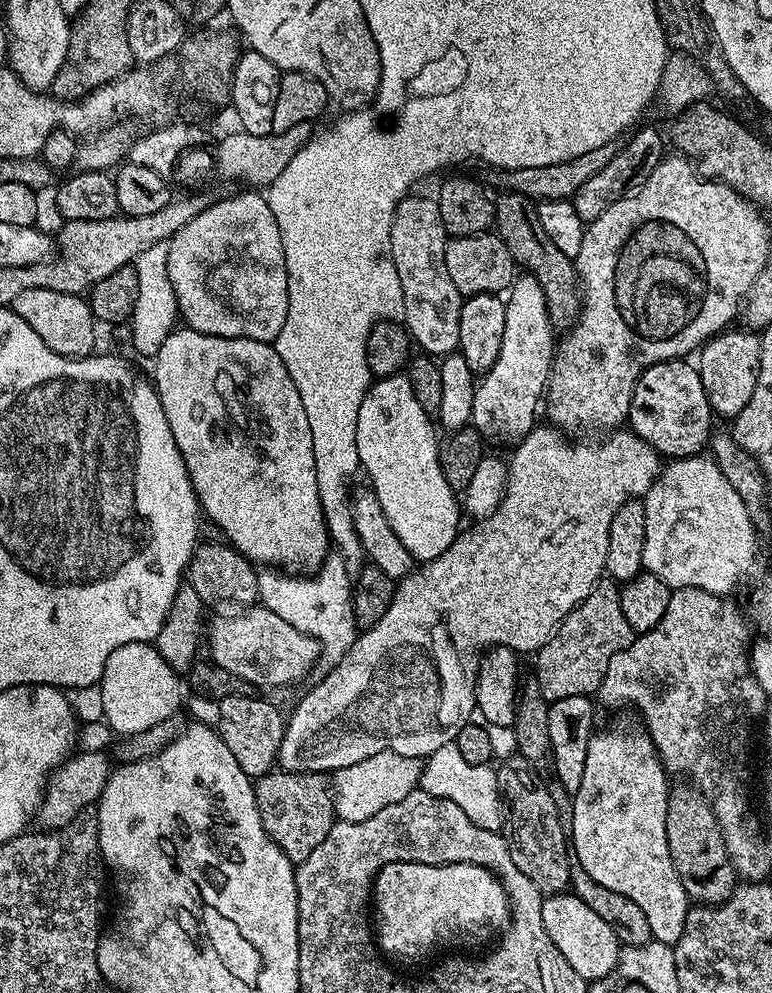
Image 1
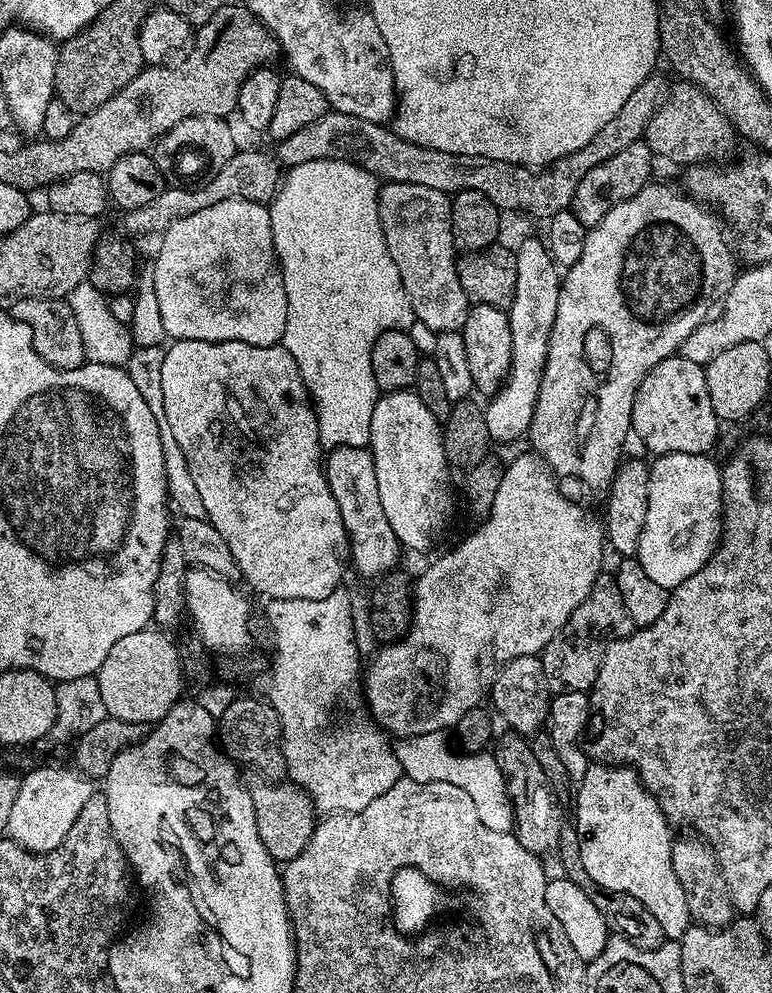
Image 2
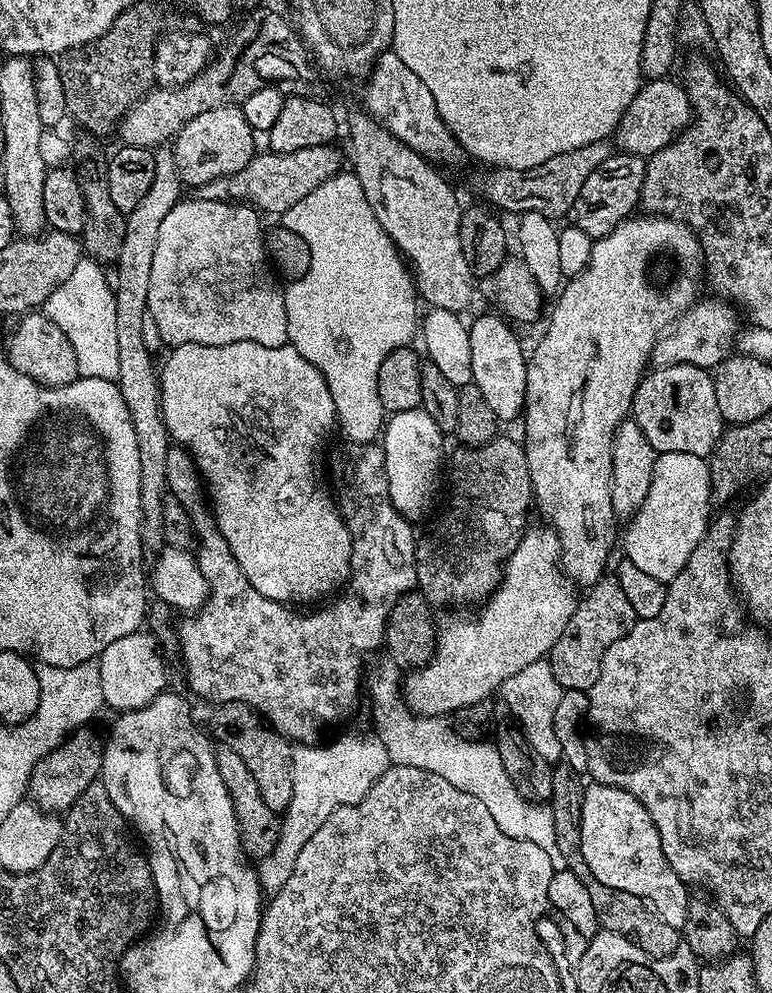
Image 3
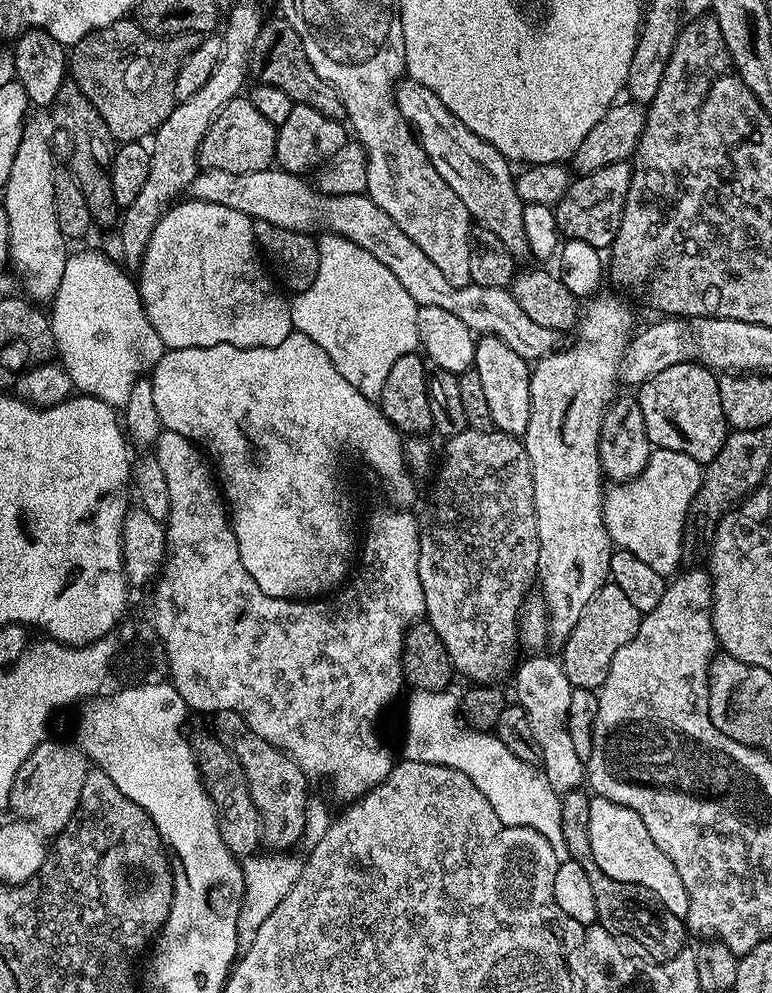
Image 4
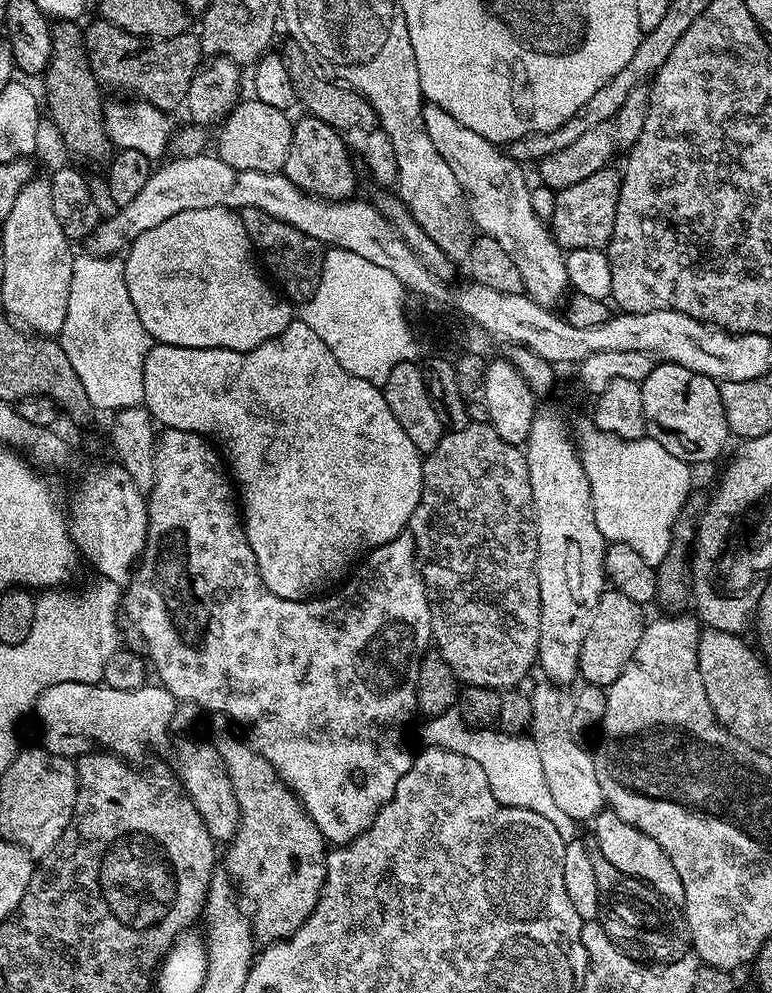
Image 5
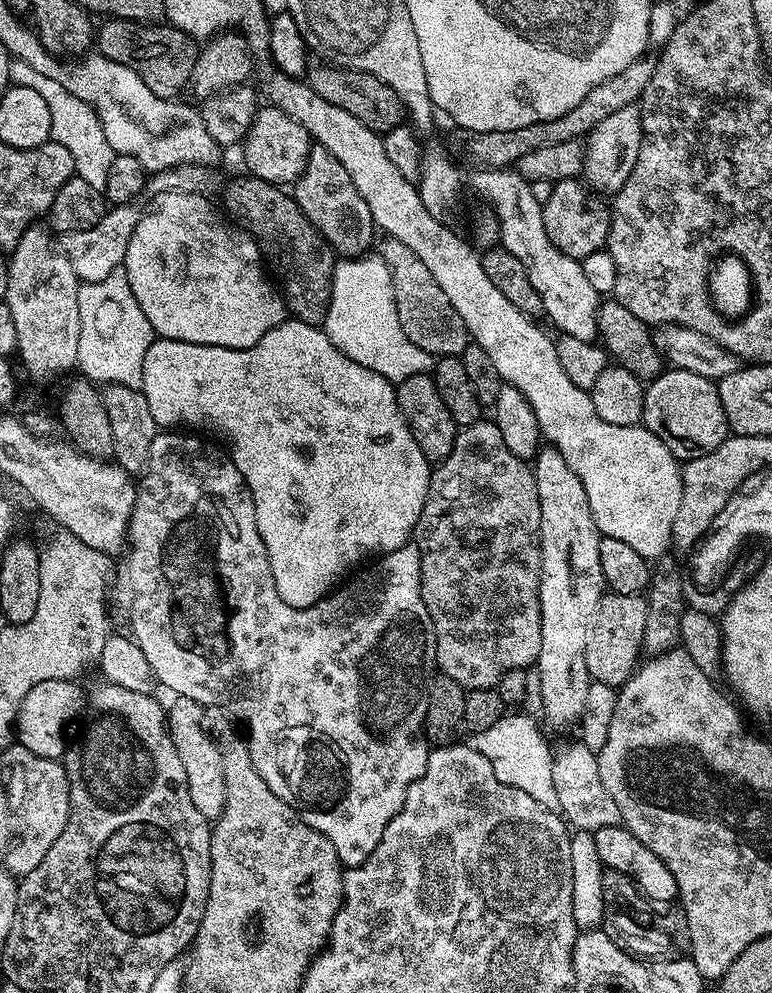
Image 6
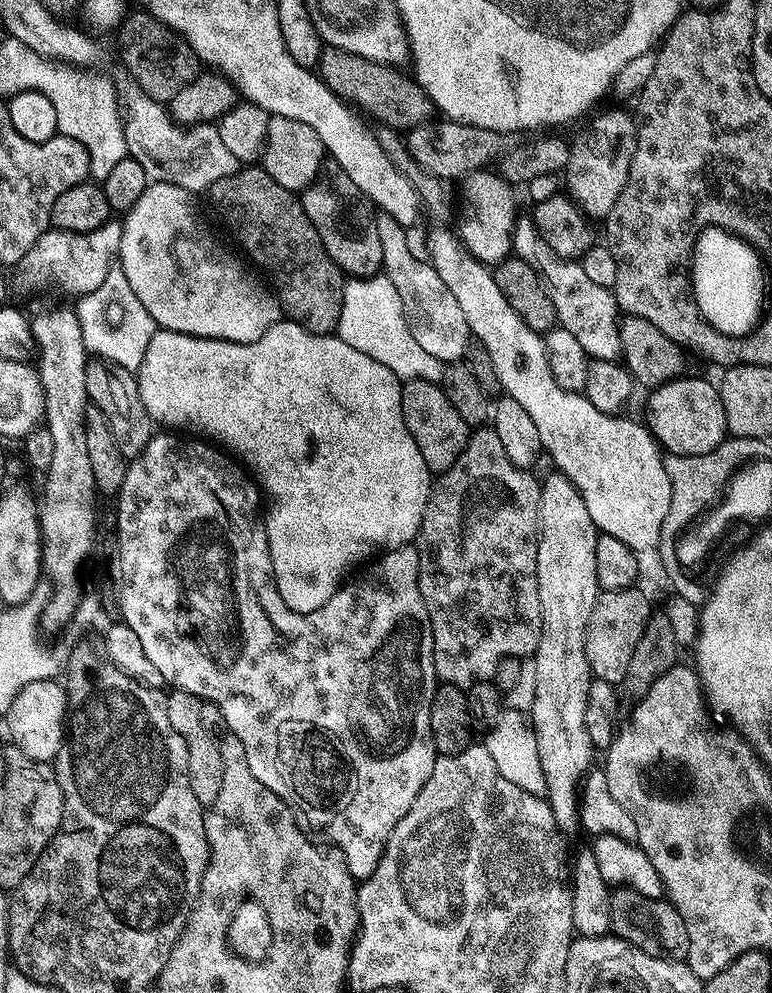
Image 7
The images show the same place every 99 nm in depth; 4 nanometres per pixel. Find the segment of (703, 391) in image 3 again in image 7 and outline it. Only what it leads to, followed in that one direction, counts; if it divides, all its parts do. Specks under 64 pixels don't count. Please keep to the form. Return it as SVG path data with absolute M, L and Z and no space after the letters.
M685 374L647 393L643 423L665 453L674 456L710 454L729 435L719 387L700 376Z

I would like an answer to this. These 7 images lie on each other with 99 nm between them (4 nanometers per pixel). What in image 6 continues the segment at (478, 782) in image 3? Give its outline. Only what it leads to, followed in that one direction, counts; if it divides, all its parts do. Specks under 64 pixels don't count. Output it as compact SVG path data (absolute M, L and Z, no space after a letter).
M505 714L486 730L475 733L471 737L472 747L494 766L494 774L498 774L498 782L506 782L506 786L514 786L518 790L526 790L534 802L542 802L542 806L558 809L558 794L554 794L554 778L552 774L553 749L548 749L540 728L528 716L511 716Z

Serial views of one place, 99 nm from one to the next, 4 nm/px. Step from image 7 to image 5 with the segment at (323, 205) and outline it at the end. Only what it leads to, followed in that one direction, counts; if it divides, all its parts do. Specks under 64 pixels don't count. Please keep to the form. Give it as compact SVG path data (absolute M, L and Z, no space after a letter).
M307 114L301 115L301 120L298 119L292 126L292 138L290 140L290 154L286 154L286 162L282 169L286 178L290 178L290 182L294 182L294 186L298 186L304 192L308 192L311 196L319 196L322 200L351 200L357 195L356 192L356 168L352 165L352 156L348 153L348 148L344 145L345 137L334 126L330 126L326 122L322 122L322 118L310 116Z

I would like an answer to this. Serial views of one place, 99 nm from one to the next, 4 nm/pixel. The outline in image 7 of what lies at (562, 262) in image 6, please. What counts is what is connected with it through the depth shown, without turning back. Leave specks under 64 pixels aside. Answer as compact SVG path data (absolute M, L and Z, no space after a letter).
M520 218L516 221L513 232L512 252L519 260L524 260L536 269L544 288L550 294L550 302L554 302L556 319L559 327L570 330L582 350L586 350L591 359L619 361L620 354L620 322L622 313L616 303L613 289L597 286L586 278L586 270L574 260L561 260L546 246L546 242L538 234L531 219Z

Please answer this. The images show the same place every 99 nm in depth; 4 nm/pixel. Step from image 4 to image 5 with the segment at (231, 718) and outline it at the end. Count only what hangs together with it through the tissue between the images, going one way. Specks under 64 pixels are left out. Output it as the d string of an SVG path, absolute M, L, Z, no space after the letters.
M216 710L212 716L211 744L222 754L222 762L230 774L234 786L234 798L238 798L240 825L232 835L228 848L228 865L226 871L232 877L235 887L252 903L256 913L251 913L252 930L257 941L275 942L292 936L314 910L320 897L320 891L326 878L326 858L329 849L324 835L304 809L304 803L286 786L286 782L276 773L274 766L262 758L247 739L239 740L232 733L233 725L223 712Z

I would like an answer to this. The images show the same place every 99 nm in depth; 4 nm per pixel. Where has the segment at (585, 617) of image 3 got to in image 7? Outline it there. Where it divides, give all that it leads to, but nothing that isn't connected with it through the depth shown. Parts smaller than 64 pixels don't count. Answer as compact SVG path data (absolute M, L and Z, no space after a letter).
M633 586L601 591L596 597L586 630L586 662L597 680L620 686L626 678L626 670L630 670L634 646L638 646L638 638L642 638L642 630L646 630L646 622L654 611L654 605L648 601L647 594L638 589Z

